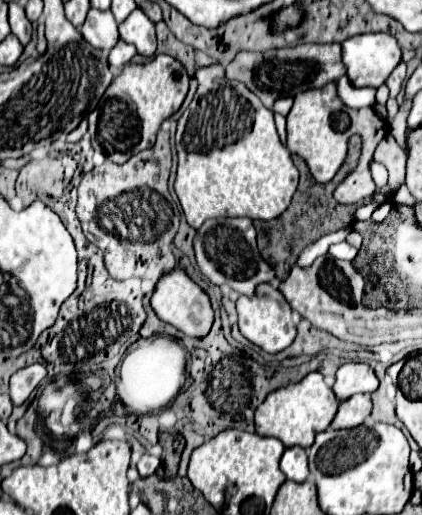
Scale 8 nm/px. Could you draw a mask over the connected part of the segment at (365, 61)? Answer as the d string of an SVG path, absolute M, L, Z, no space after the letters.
M365 33L343 41L343 63L355 87L379 87L401 63L401 47L389 33Z

